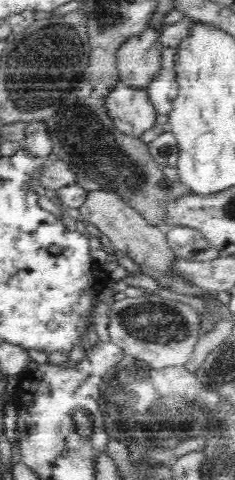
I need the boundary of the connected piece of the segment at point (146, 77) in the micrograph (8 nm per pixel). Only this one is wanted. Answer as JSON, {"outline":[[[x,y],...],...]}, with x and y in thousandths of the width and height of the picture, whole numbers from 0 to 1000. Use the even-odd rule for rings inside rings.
{"outline":[[[664,58],[630,60],[604,67],[596,75],[579,75],[574,81],[553,81],[506,106],[502,146],[515,154],[515,173],[545,183],[626,192],[638,171],[655,171],[664,154],[694,142],[689,121],[702,100]]]}

